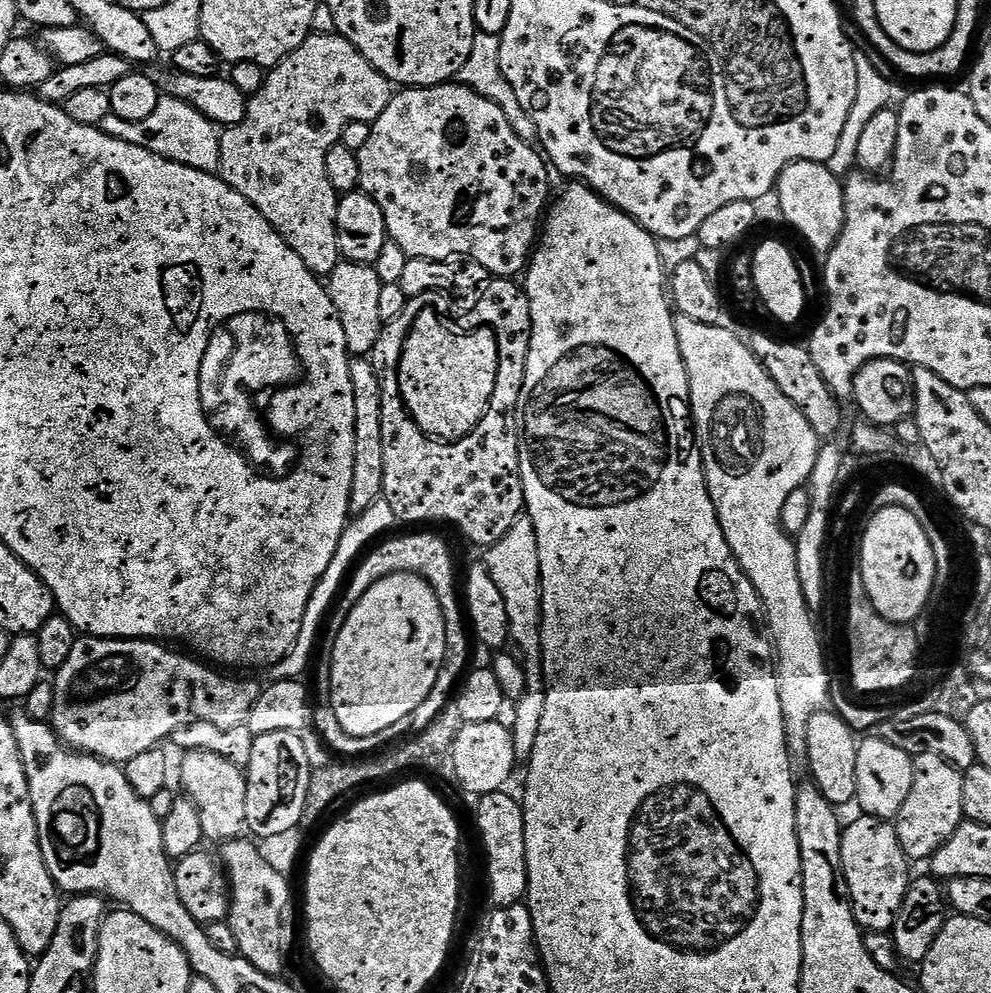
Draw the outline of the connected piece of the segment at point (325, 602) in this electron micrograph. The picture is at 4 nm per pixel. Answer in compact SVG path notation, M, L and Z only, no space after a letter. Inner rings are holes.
M385 503L366 509L364 512L359 513L355 519L353 519L345 528L344 536L338 542L338 550L330 562L330 566L326 570L326 574L322 574L322 578L318 582L318 586L310 598L308 609L304 615L304 621L300 627L300 633L296 639L295 646L292 647L292 650L288 655L280 659L280 661L278 661L274 666L274 672L276 672L274 676L276 680L295 680L303 677L303 672L308 668L308 659L312 656L312 643L316 640L316 631L320 628L320 619L327 614L328 607L330 607L331 604L334 604L338 593L341 591L342 585L345 583L346 577L349 575L350 569L357 563L358 557L361 553L363 553L365 549L367 549L377 538L383 537L385 535L383 532L386 531L391 524L394 524L394 517L390 510L390 506ZM375 536L380 537L375 538ZM356 555L358 555L357 560ZM348 567L350 567L349 572Z

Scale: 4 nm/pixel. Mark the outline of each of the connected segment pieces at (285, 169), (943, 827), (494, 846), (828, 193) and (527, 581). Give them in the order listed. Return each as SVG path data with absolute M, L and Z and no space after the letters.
M309 34L300 46L295 48L289 56L284 57L275 68L271 69L264 77L264 84L257 92L247 97L247 117L240 124L225 127L220 132L220 170L219 177L229 184L242 198L246 198L267 220L271 220L276 226L280 237L292 247L294 254L306 262L306 266L317 278L327 278L332 271L342 263L340 247L338 246L338 234L336 233L336 205L338 194L334 186L330 186L330 178L326 178L326 154L329 150L340 143L340 135L346 130L350 122L371 122L377 120L382 110L388 105L394 95L394 85L387 80L370 61L367 60L356 47L339 34Z
M922 754L915 757L910 794L900 815L894 821L900 844L909 861L927 861L961 825L965 819L962 806L963 781L961 769L947 764L942 758L938 758L938 754Z
M502 791L491 792L485 796L479 797L476 804L476 828L480 831L480 840L484 843L484 856L488 859L488 896L492 899L490 902L492 908L505 908L511 904L521 903L528 895L528 859L526 858L526 838L524 837L524 809L522 804L513 798L508 798Z
M797 160L780 175L779 192L781 214L808 239L814 251L821 254L831 252L844 228L844 185L841 177L831 173L827 163Z
M527 514L517 516L514 526L497 544L487 549L486 556L487 570L494 586L502 590L502 598L506 602L511 643L520 647L519 655L525 663L535 663L542 656L542 593L538 542L530 517Z

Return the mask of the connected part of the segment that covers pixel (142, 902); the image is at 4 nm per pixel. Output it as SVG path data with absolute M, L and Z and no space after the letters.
M30 715L12 716L10 723L28 779L42 858L57 889L64 894L95 894L109 901L121 900L124 903L121 905L127 906L173 940L188 955L188 960L204 964L204 948L212 944L208 933L192 917L190 910L182 906L176 889L173 861L164 853L163 823L154 814L151 803L136 795L125 769L121 765L99 760L97 756L73 754L47 723Z

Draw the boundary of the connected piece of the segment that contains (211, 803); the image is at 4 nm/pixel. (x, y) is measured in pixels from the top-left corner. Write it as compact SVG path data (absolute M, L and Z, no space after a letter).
M189 752L183 759L180 776L184 779L185 790L188 791L185 792L187 799L191 800L200 812L205 837L209 841L212 839L220 840L219 842L239 837L246 828L244 819L248 785L247 775L242 771L241 765L209 752Z

